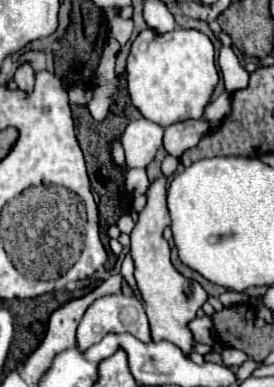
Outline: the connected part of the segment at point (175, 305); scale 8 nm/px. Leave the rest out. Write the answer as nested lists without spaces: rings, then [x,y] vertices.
[[[160,178],[150,182],[146,198],[148,202],[144,210],[138,214],[138,222],[130,234],[130,254],[136,266],[134,278],[144,296],[146,314],[152,328],[152,340],[170,340],[172,344],[182,348],[182,352],[188,354],[194,346],[194,338],[186,324],[198,316],[198,310],[208,300],[208,294],[198,282],[192,282],[186,276],[182,276],[170,262],[170,246],[162,236],[164,228],[170,224],[170,214],[166,206],[166,182]]]

